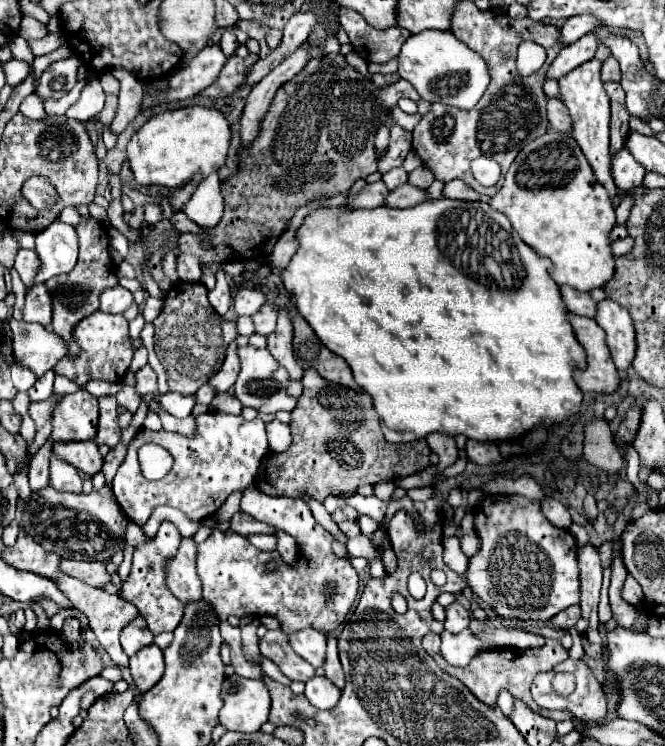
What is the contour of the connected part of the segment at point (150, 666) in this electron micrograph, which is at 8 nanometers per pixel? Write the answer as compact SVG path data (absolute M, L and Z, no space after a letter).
M156 644L142 648L134 658L130 658L132 684L140 694L148 692L162 678L162 672L164 672L164 656Z

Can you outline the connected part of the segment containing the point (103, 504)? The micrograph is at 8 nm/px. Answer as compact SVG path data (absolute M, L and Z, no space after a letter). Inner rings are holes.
M46 486L42 492L32 496L30 502L24 502L20 524L24 532L48 552L56 552L58 556L72 560L108 562L120 548L124 548L128 518L108 486L90 494L68 494Z

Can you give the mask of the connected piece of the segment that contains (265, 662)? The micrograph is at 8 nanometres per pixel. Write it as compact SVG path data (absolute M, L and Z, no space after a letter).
M260 656L261 668L272 679L280 682L285 686L289 686L291 681L280 672L279 668L269 659Z

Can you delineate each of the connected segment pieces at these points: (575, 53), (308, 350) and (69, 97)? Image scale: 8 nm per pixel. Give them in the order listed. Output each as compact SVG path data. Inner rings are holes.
M592 32L586 34L584 38L580 38L578 42L570 44L570 46L564 46L560 50L560 54L554 58L554 62L550 64L550 68L546 72L546 78L560 80L562 76L572 72L580 64L584 64L590 58L594 58L596 48L598 48L598 42L596 42L596 34L592 34Z
M298 312L292 314L292 322L294 322L294 354L298 364L302 368L316 368L328 382L360 390L352 378L350 366L320 342L310 324Z
M89 71L87 77L80 82L77 82L74 88L72 88L72 92L66 94L62 100L52 100L52 102L48 100L48 102L44 102L46 112L48 112L48 114L60 114L60 116L62 116L62 114L80 98L84 86L89 80L93 79L93 77L94 73Z

